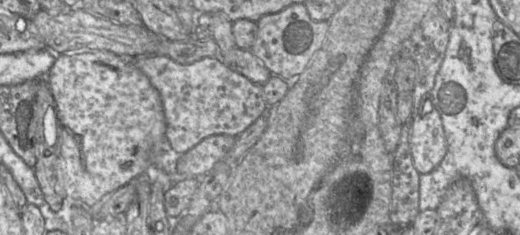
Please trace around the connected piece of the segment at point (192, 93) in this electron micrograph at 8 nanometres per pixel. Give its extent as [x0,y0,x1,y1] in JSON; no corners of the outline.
[133,55,268,155]

